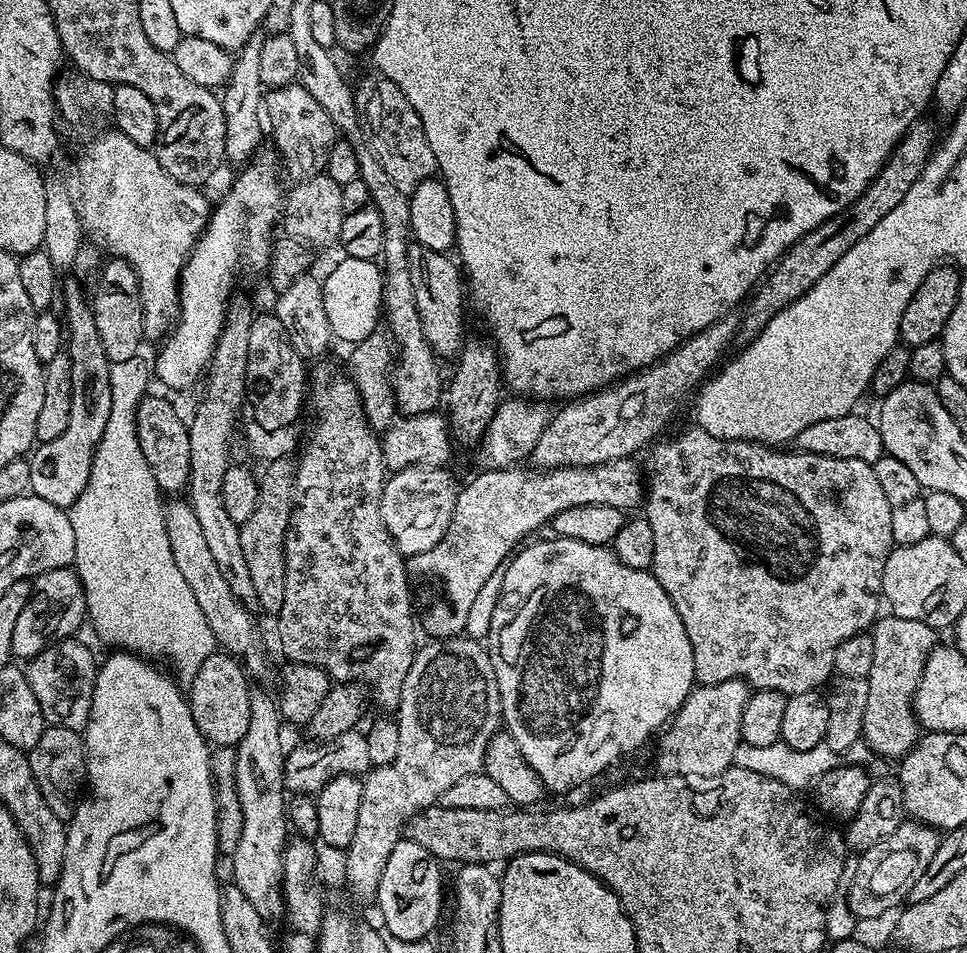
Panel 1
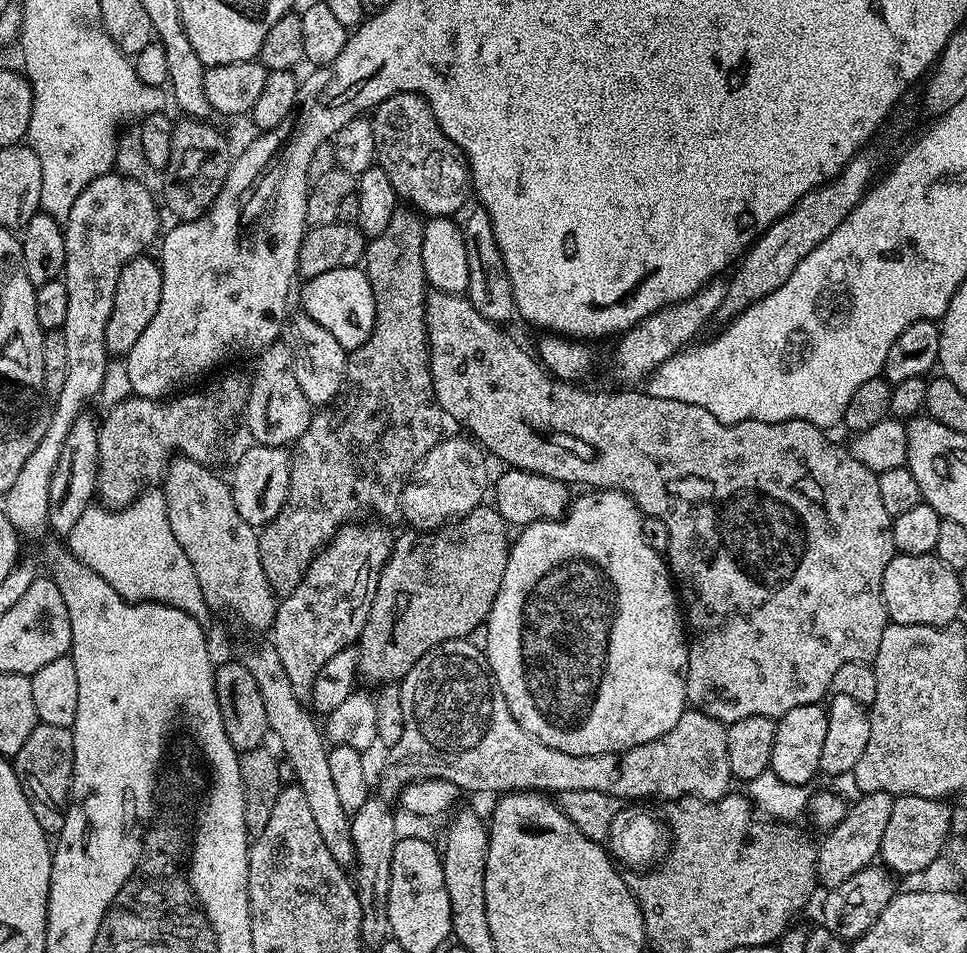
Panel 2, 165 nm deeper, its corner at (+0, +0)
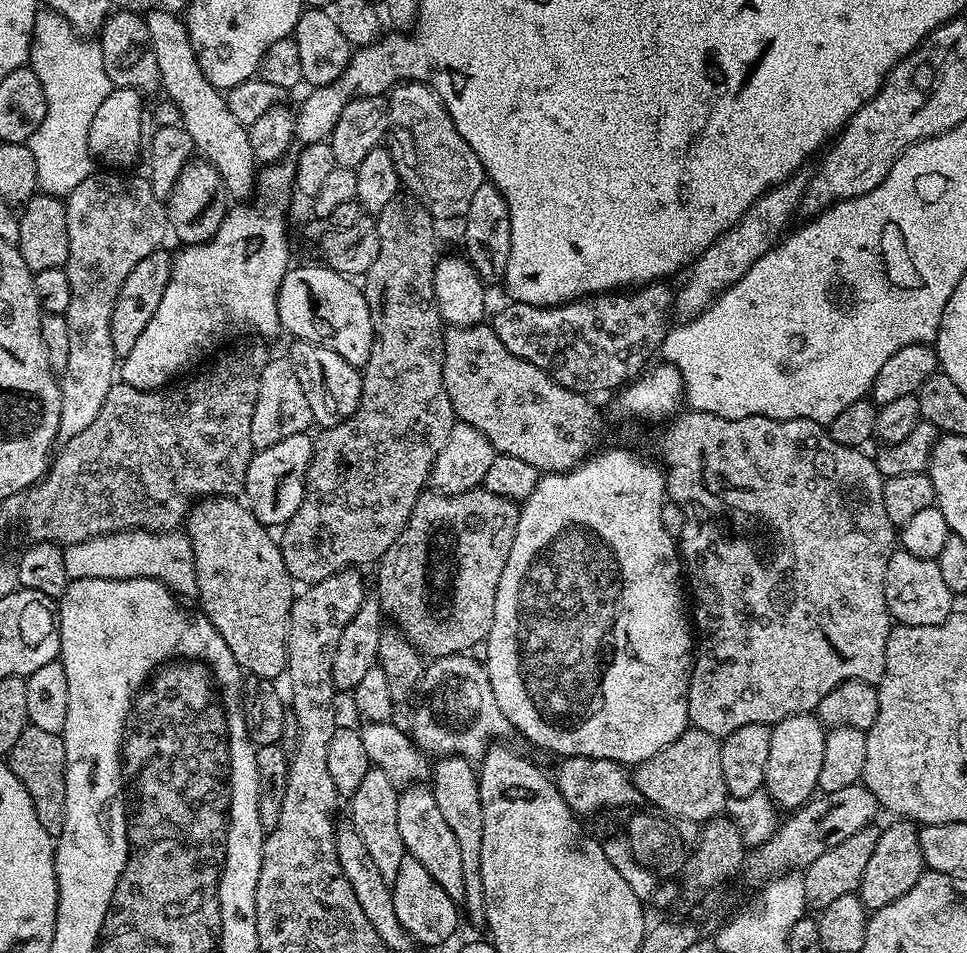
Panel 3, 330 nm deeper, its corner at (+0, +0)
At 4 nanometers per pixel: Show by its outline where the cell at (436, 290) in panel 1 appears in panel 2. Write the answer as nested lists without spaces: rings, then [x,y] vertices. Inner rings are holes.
[[[435,290],[429,291],[424,302],[424,325],[426,326],[426,334],[428,335],[428,353],[430,354],[432,385],[434,386],[436,400],[440,403],[440,411],[445,417],[453,416],[462,427],[469,428],[473,433],[468,432],[479,441],[485,453],[491,454],[491,452],[493,452],[498,459],[505,460],[505,465],[507,465],[508,468],[521,468],[524,472],[533,472],[534,474],[549,476],[569,486],[588,484],[584,486],[592,490],[615,488],[616,491],[625,492],[626,495],[632,497],[632,501],[636,503],[636,507],[640,509],[644,516],[653,516],[662,522],[666,522],[666,530],[670,530],[670,542],[668,543],[668,551],[666,553],[668,571],[671,572],[674,577],[679,599],[686,609],[687,627],[690,629],[691,635],[692,632],[696,635],[694,638],[691,637],[688,646],[688,669],[684,671],[684,694],[687,703],[691,705],[695,711],[709,715],[710,718],[720,720],[725,726],[738,722],[738,718],[750,718],[751,716],[771,716],[773,718],[779,718],[786,715],[790,710],[794,710],[794,706],[821,703],[821,701],[829,695],[832,683],[834,682],[834,674],[838,674],[839,668],[846,662],[875,661],[876,655],[878,654],[878,646],[882,646],[882,634],[886,630],[888,623],[890,623],[888,611],[884,605],[884,595],[882,594],[882,574],[886,574],[886,566],[890,566],[890,562],[898,555],[896,547],[894,546],[894,534],[892,533],[892,521],[894,517],[886,514],[886,506],[882,506],[882,497],[880,497],[878,482],[876,481],[877,473],[870,471],[866,466],[862,466],[862,462],[858,462],[858,458],[854,458],[851,451],[849,451],[845,445],[843,448],[842,445],[835,444],[835,442],[828,437],[829,433],[825,431],[825,429],[814,426],[805,420],[787,420],[786,422],[774,422],[773,424],[770,422],[747,420],[746,422],[738,422],[737,424],[723,424],[722,422],[718,422],[718,418],[714,418],[714,414],[710,414],[710,410],[702,410],[702,406],[690,406],[690,402],[678,402],[670,398],[654,398],[644,390],[587,392],[584,386],[577,386],[572,382],[561,382],[553,378],[548,369],[540,363],[539,359],[537,359],[529,349],[528,353],[522,345],[515,344],[515,342],[503,332],[505,329],[501,327],[501,325],[493,324],[492,321],[482,318],[482,314],[478,314],[478,310],[474,310],[474,306],[468,301],[467,295],[464,294],[437,292]]]

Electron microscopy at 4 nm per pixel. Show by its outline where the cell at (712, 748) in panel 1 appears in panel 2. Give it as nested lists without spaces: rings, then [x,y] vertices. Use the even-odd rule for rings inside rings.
[[[468,638],[447,640],[430,650],[399,681],[402,698],[402,738],[387,753],[388,765],[380,788],[392,798],[406,784],[418,779],[445,780],[468,792],[507,794],[513,790],[531,790],[541,794],[561,794],[570,790],[598,790],[625,802],[640,802],[643,796],[696,796],[699,800],[720,800],[731,791],[734,777],[726,749],[727,727],[720,720],[695,710],[685,710],[669,732],[624,752],[575,756],[566,750],[546,746],[527,732],[510,714],[502,690],[492,679],[485,653],[475,648]]]

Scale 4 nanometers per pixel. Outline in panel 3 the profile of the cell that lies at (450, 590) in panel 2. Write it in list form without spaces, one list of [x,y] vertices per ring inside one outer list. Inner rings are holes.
[[[483,486],[466,490],[465,493],[446,494],[437,490],[425,490],[420,493],[418,502],[414,502],[414,510],[410,510],[410,518],[406,526],[398,534],[398,538],[386,550],[386,554],[378,562],[376,572],[375,595],[378,597],[380,607],[385,613],[390,612],[395,618],[401,632],[405,633],[408,641],[415,648],[420,649],[425,657],[458,656],[467,654],[475,643],[487,641],[490,626],[494,622],[494,598],[498,594],[498,582],[502,578],[502,570],[506,570],[506,558],[510,558],[510,546],[514,546],[514,534],[518,526],[521,505],[515,500],[504,498],[498,494],[490,494]]]

